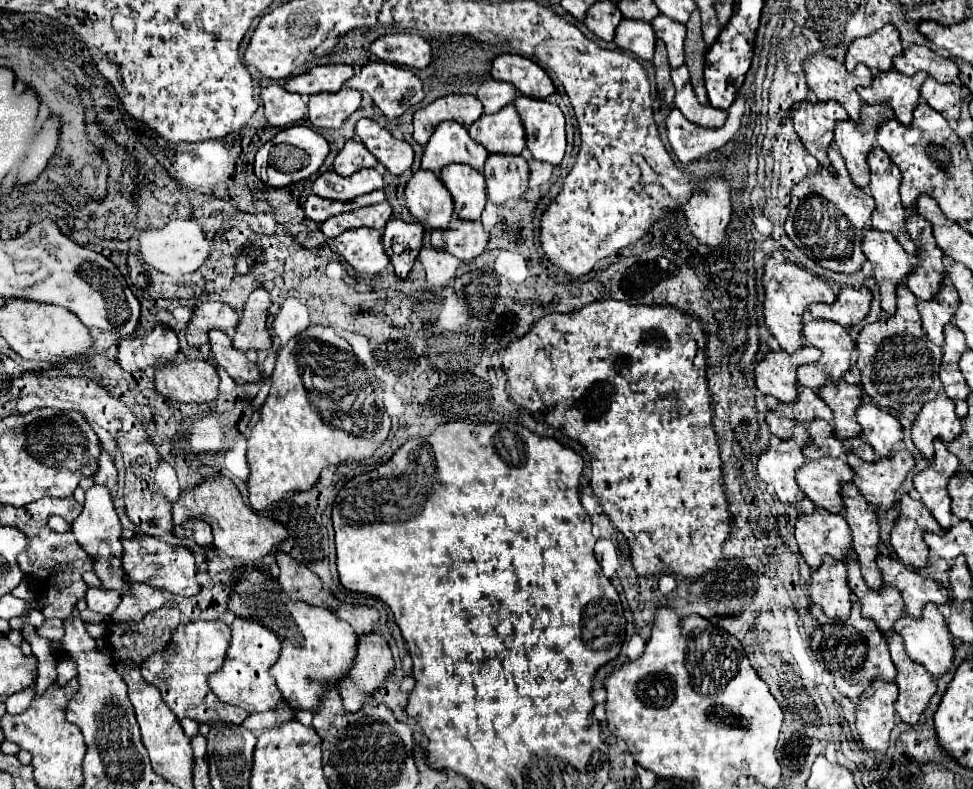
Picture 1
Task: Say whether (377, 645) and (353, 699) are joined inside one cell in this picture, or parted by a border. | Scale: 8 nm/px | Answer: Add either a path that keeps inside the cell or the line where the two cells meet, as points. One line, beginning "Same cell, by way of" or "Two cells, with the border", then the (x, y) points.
Same cell, by way of (365, 672)

